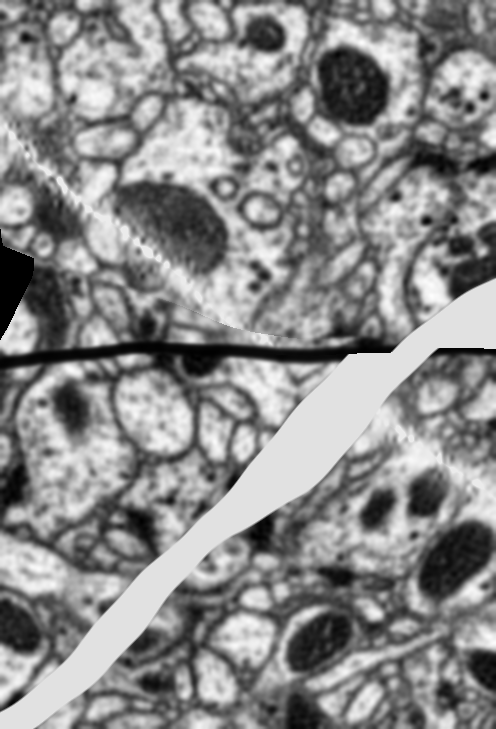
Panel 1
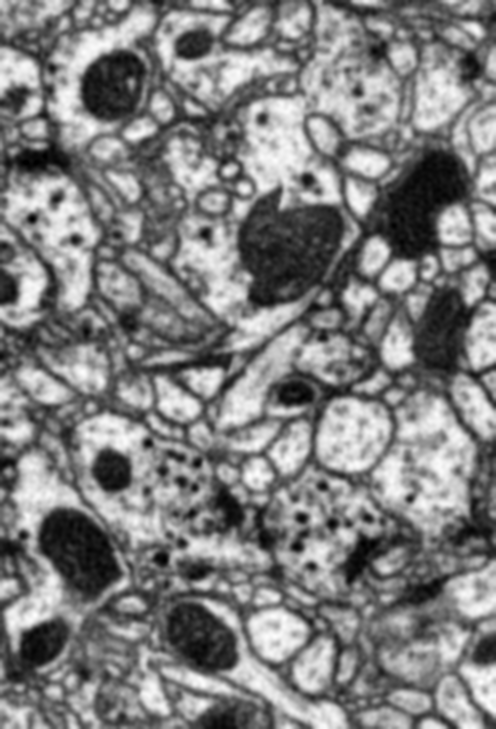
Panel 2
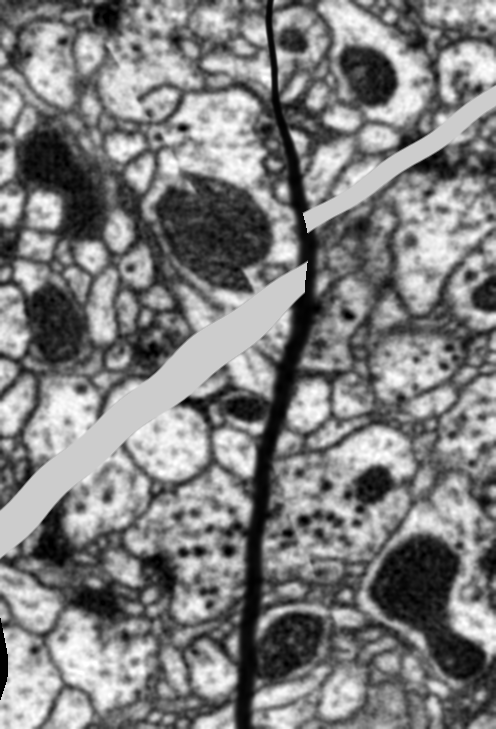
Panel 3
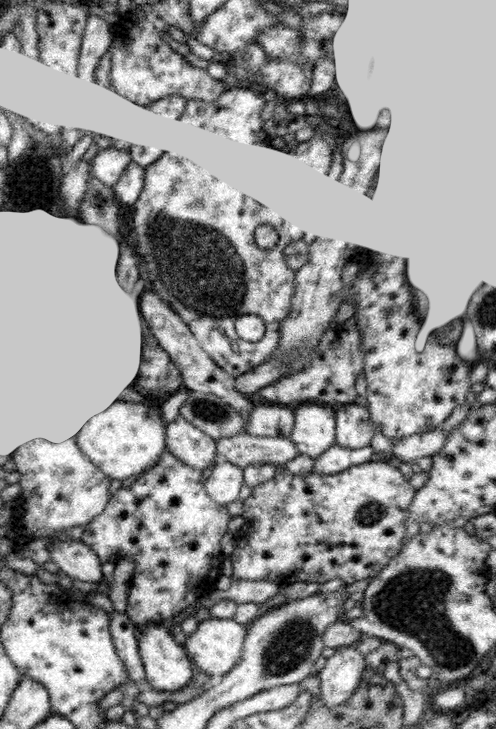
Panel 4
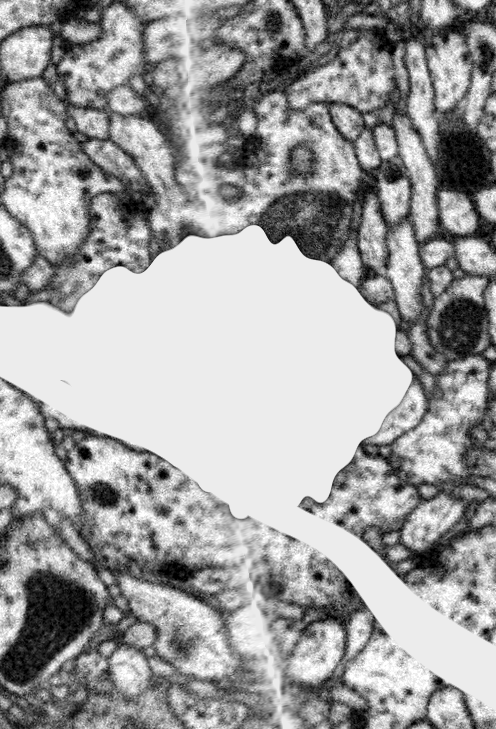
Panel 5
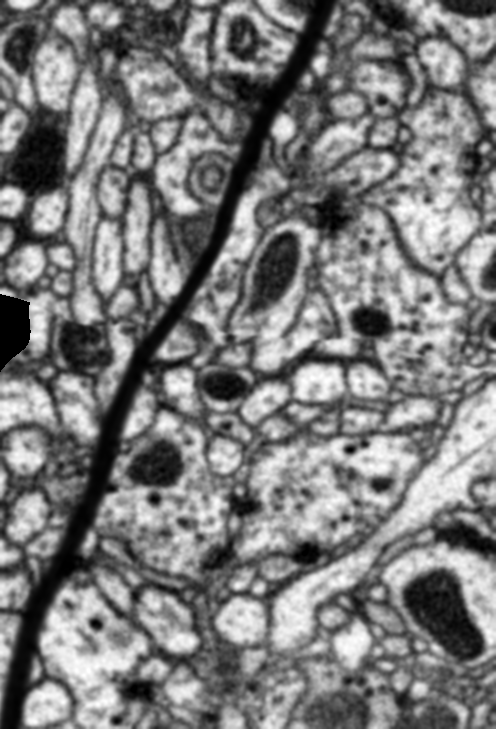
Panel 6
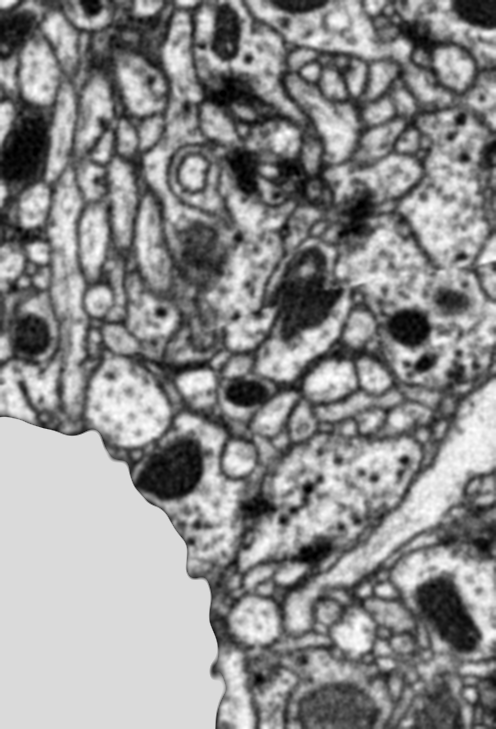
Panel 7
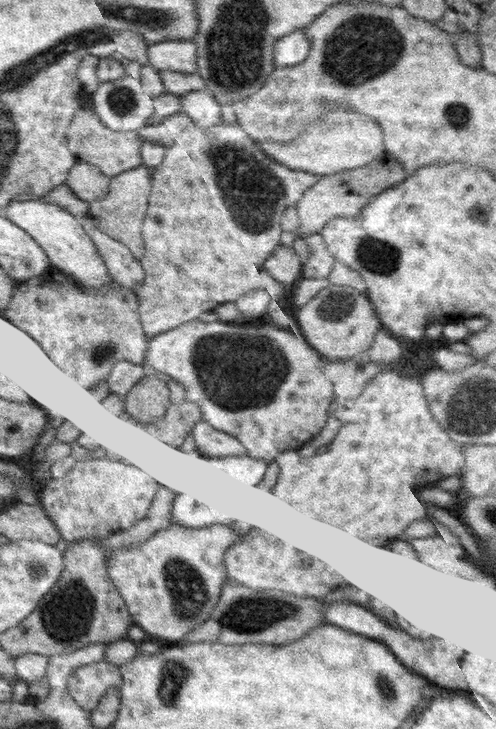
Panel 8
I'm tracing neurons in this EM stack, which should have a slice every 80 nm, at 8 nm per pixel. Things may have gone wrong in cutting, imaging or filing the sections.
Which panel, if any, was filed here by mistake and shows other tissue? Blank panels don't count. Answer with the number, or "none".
8

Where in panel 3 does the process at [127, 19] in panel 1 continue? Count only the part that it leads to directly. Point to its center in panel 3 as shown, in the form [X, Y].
[136, 51]

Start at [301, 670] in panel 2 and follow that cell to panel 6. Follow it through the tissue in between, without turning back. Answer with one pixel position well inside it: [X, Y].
[170, 624]

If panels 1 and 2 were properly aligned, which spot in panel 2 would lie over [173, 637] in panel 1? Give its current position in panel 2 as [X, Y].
[353, 633]

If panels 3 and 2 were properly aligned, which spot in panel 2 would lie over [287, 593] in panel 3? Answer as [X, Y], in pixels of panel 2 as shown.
[197, 582]

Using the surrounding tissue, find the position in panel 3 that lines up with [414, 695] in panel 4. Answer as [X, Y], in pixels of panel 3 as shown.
[421, 696]

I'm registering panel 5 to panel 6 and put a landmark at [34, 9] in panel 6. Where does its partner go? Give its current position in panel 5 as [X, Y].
[468, 8]

